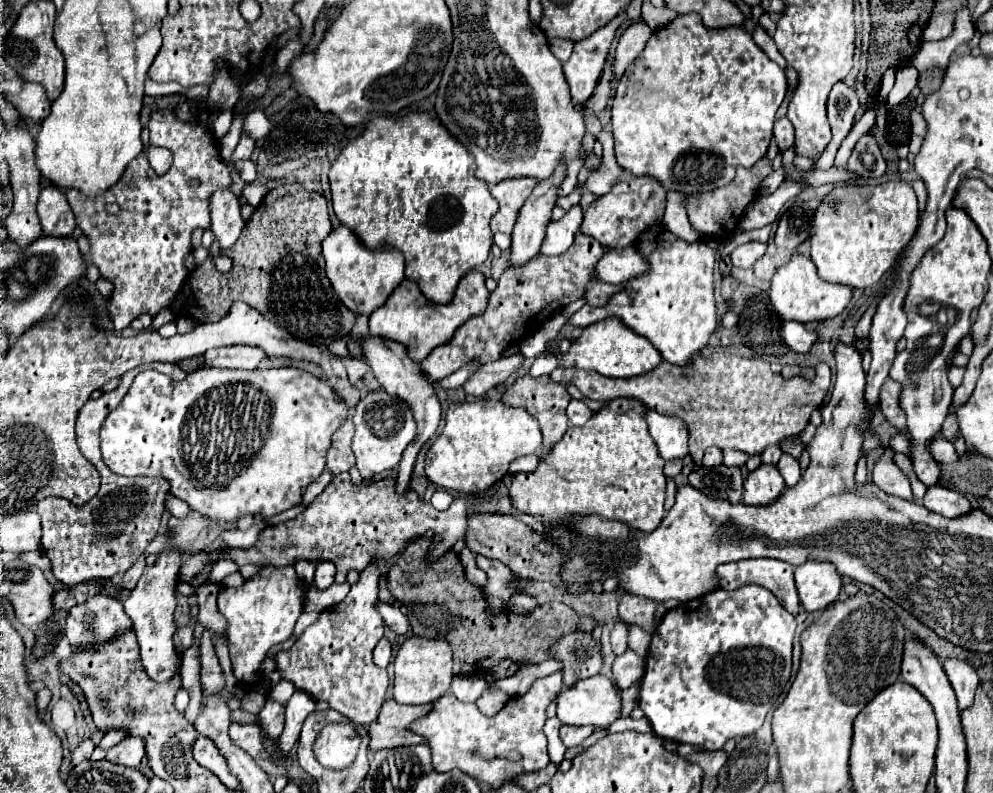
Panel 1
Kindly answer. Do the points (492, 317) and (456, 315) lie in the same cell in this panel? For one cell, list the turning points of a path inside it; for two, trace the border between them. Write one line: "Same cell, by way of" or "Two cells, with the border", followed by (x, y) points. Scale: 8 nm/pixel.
Two cells, with the border (421, 362), (436, 347), (449, 343), (460, 325), (466, 323), (474, 315), (483, 313), (488, 306), (491, 293)

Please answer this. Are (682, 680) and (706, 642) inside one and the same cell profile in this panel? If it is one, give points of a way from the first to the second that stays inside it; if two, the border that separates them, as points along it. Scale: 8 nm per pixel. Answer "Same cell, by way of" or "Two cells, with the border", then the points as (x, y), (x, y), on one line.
Same cell, by way of (695, 671), (692, 656)

